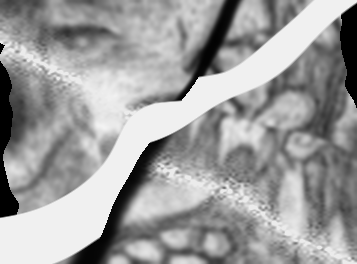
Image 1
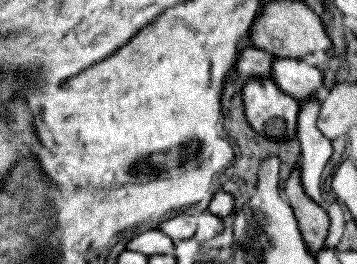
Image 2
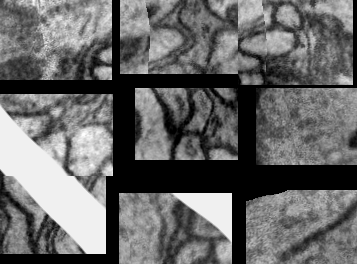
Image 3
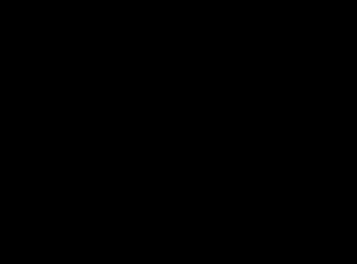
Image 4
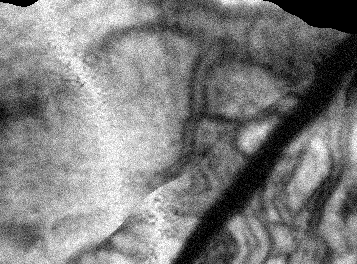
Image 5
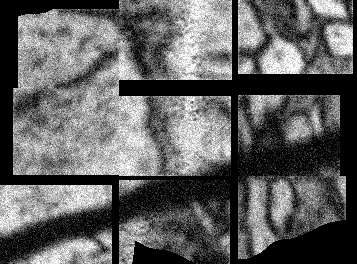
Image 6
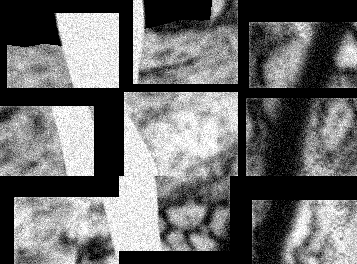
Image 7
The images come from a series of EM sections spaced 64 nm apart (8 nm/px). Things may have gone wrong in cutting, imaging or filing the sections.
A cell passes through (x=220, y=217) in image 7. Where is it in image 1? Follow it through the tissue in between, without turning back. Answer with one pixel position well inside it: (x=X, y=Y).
(x=219, y=243)

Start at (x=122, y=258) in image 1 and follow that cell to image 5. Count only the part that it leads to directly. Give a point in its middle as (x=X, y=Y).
(x=115, y=262)

